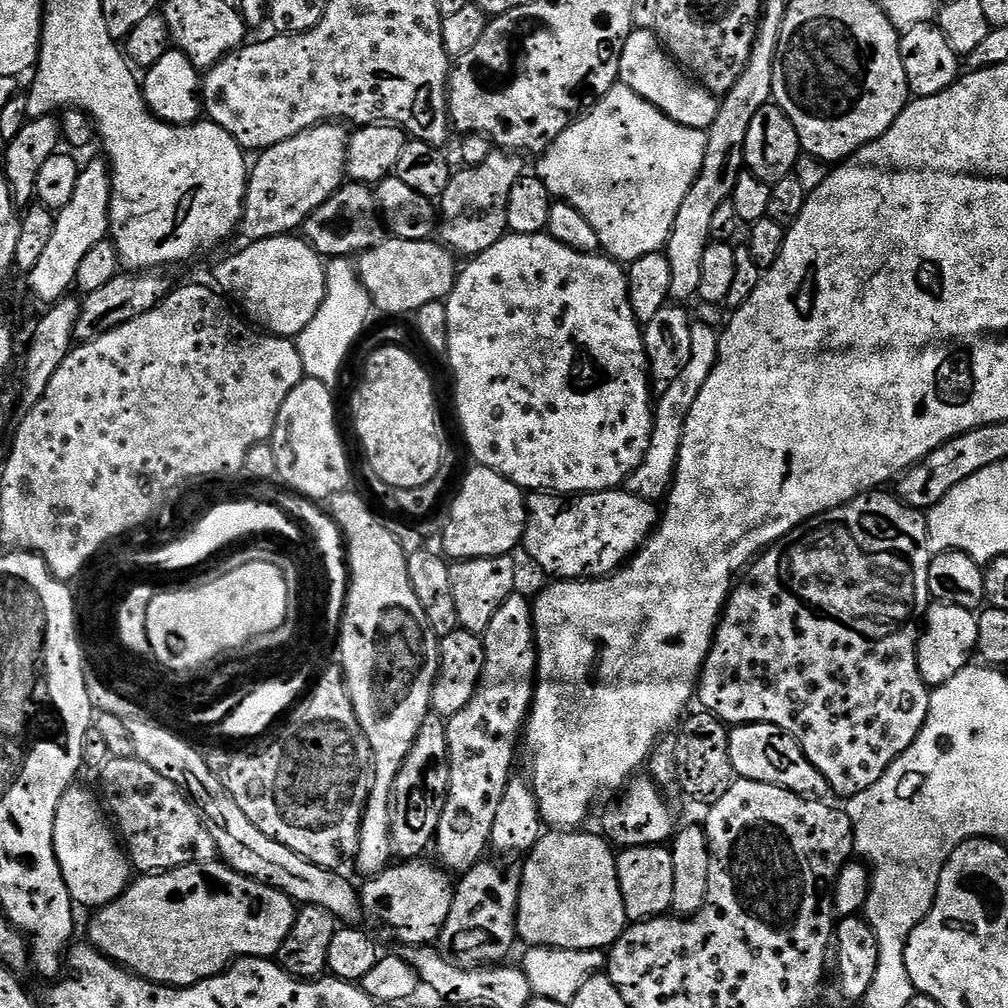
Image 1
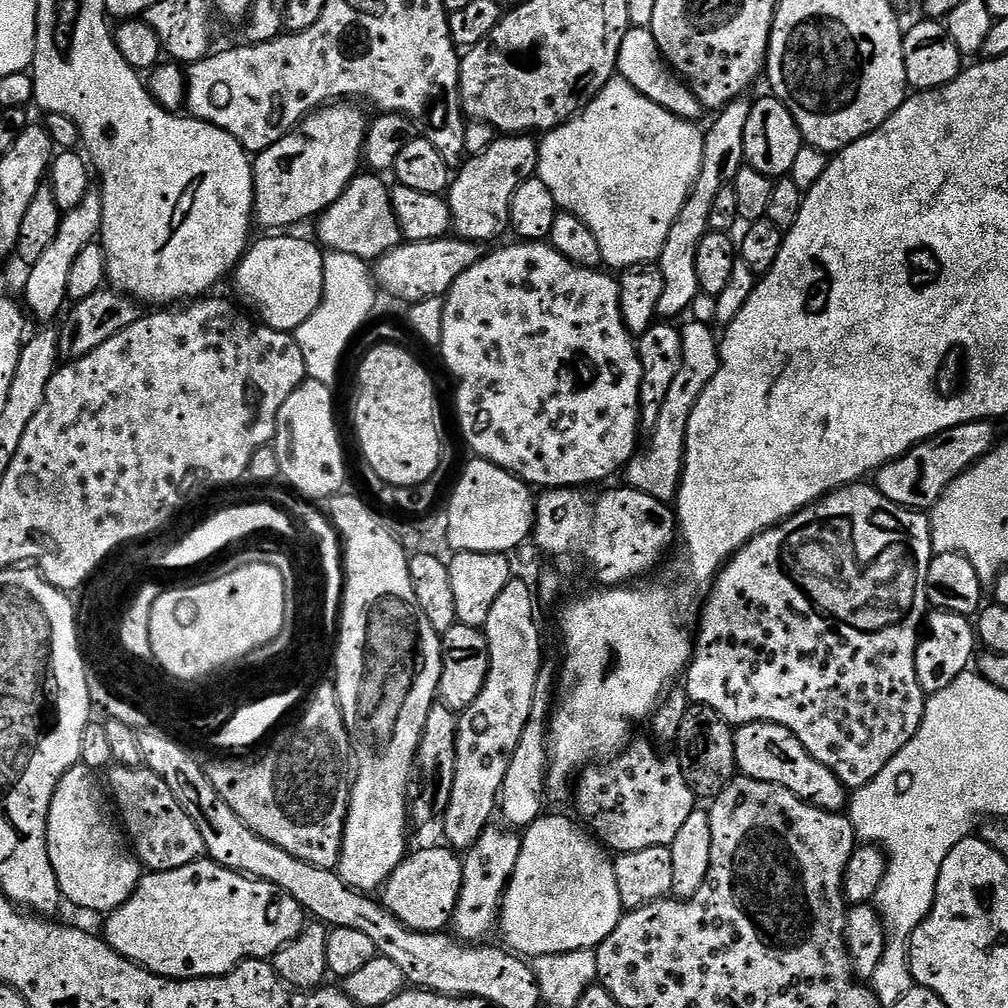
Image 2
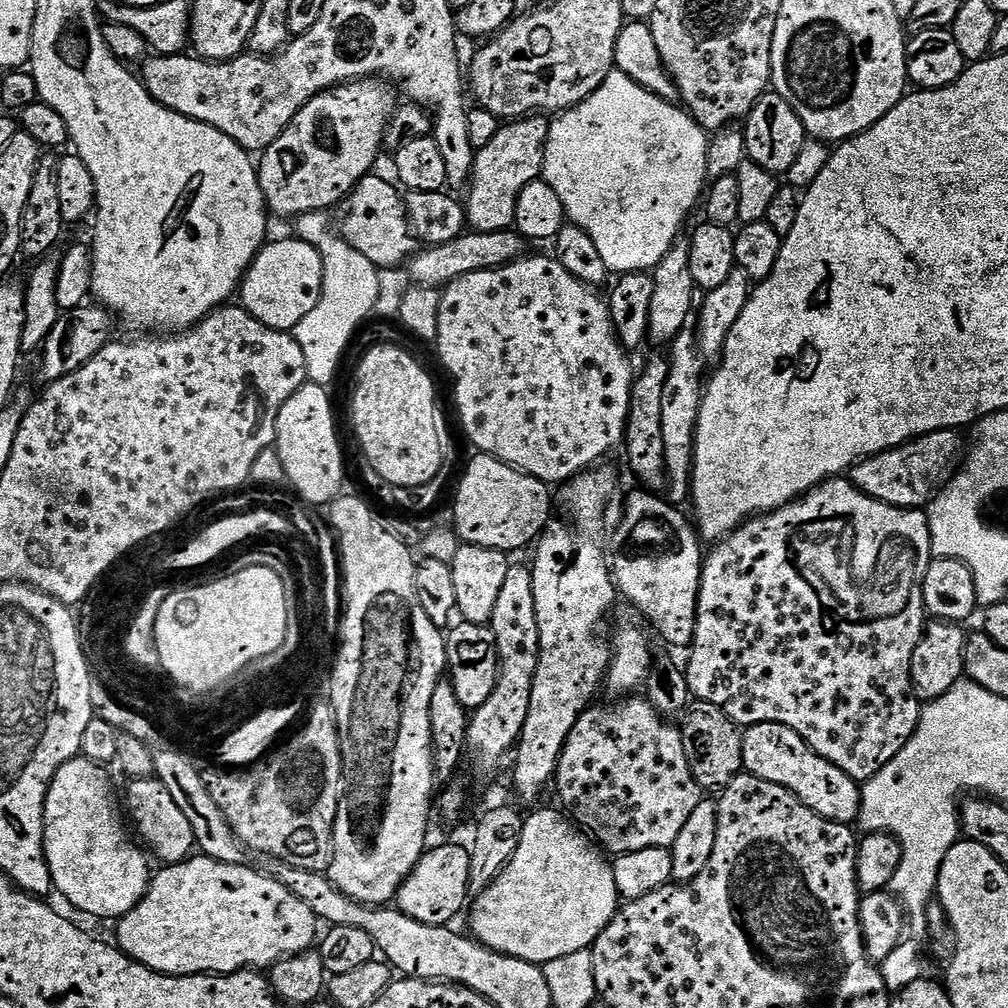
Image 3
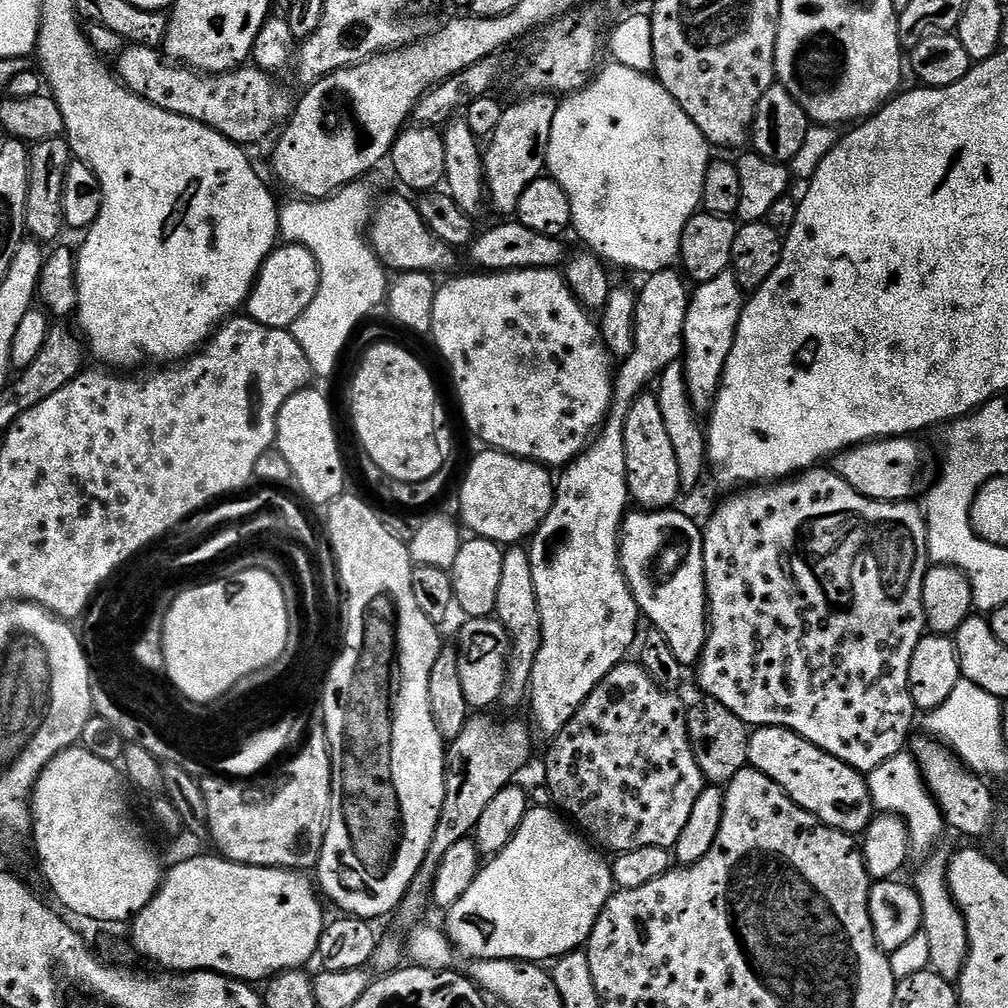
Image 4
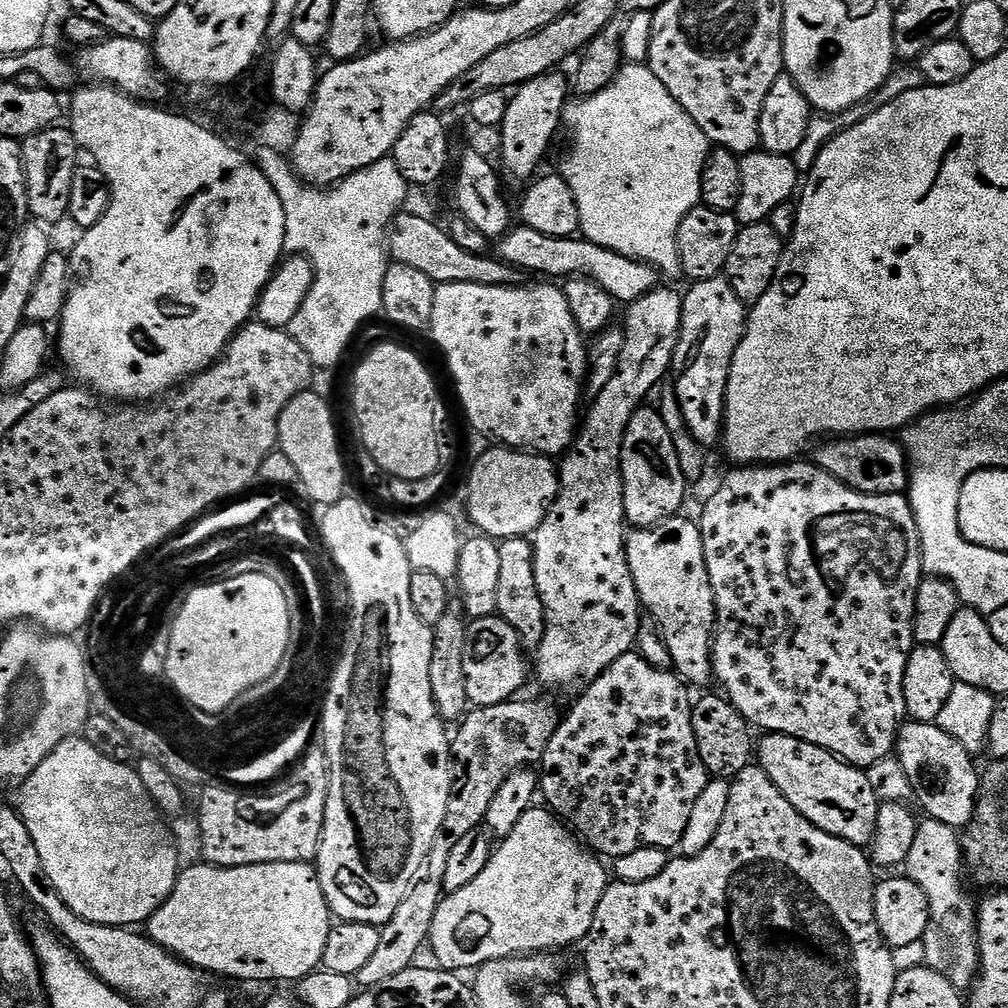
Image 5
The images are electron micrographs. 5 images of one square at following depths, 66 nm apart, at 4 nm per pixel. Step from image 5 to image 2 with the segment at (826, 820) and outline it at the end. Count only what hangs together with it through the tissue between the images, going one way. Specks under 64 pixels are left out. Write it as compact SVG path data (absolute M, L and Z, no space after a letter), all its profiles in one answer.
M741 724L735 734L736 766L743 775L782 786L815 808L827 812L845 811L850 796L843 782L822 766L822 762L815 760L790 730L777 724Z

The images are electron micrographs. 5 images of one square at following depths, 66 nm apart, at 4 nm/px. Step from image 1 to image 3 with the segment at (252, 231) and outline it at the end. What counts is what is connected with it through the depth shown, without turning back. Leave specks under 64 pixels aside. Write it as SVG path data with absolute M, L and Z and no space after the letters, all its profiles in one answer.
M365 78L338 84L335 88L327 88L325 92L310 98L310 102L306 102L306 106L302 106L302 110L294 114L290 126L286 126L286 130L282 130L282 134L278 134L276 141L265 148L259 157L260 189L264 201L268 203L269 213L273 217L295 218L305 212L332 210L336 203L337 207L347 200L348 195L355 190L356 183L375 169L372 167L384 148L388 123L398 107L396 96L398 97L397 89L387 79Z

